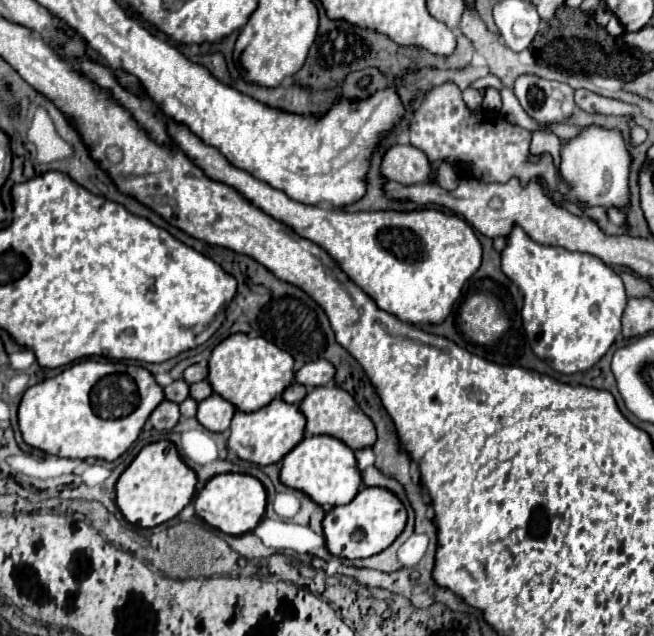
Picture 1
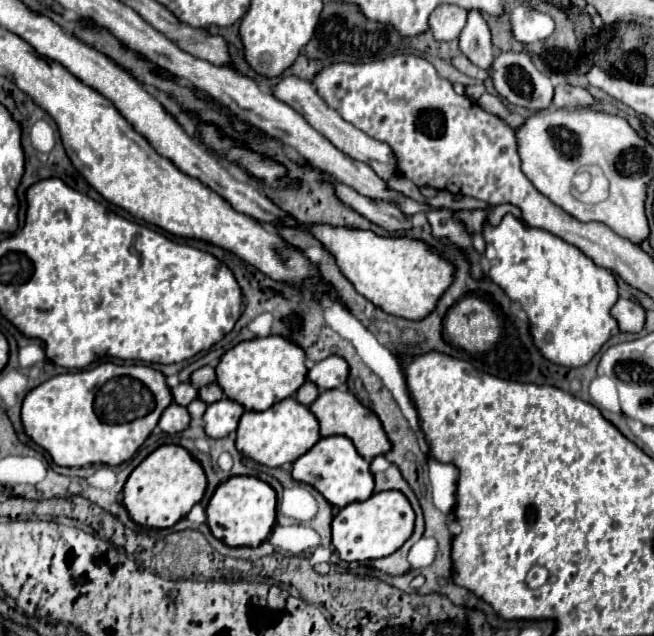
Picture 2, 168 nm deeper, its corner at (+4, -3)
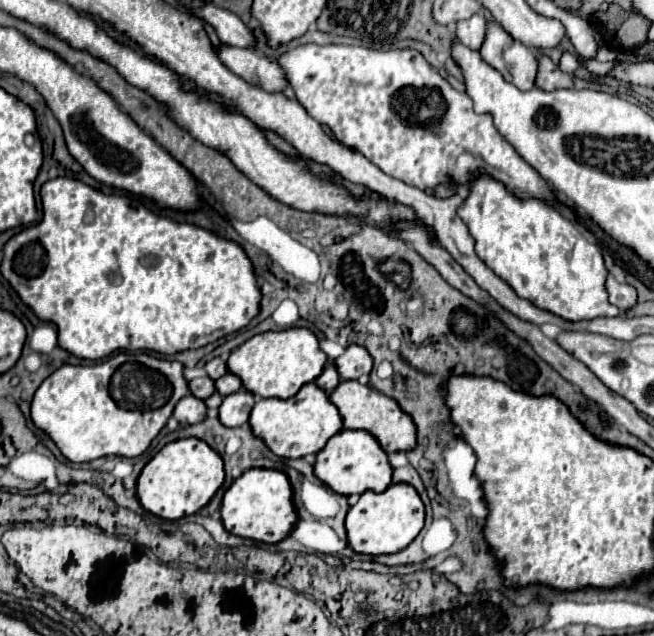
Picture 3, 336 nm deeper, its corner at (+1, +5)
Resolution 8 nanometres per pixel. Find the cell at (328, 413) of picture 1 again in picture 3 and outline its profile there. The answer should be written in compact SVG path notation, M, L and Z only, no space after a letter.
M341 381L339 387L329 395L337 405L339 413L345 419L345 429L363 429L375 435L381 447L387 453L395 451L411 451L417 445L417 427L409 413L405 413L399 403L369 385L361 385L359 381Z

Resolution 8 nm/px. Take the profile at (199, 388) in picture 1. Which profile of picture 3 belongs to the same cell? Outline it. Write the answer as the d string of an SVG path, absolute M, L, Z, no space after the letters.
M227 373L223 379L215 381L215 387L225 397L225 395L231 395L231 393L241 389L241 379L237 375L233 375L233 373Z

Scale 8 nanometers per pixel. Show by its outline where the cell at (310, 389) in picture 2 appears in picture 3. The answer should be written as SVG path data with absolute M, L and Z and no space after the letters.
M327 365L325 367L325 371L315 379L315 383L317 383L317 387L321 387L323 391L327 391L327 393L331 393L337 385L339 385L339 373L337 373L337 367L335 365Z

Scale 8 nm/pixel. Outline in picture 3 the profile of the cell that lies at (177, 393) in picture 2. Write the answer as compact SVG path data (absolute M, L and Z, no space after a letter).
M201 377L201 379L193 379L189 381L189 389L195 397L199 399L207 399L215 393L215 381L211 377Z

